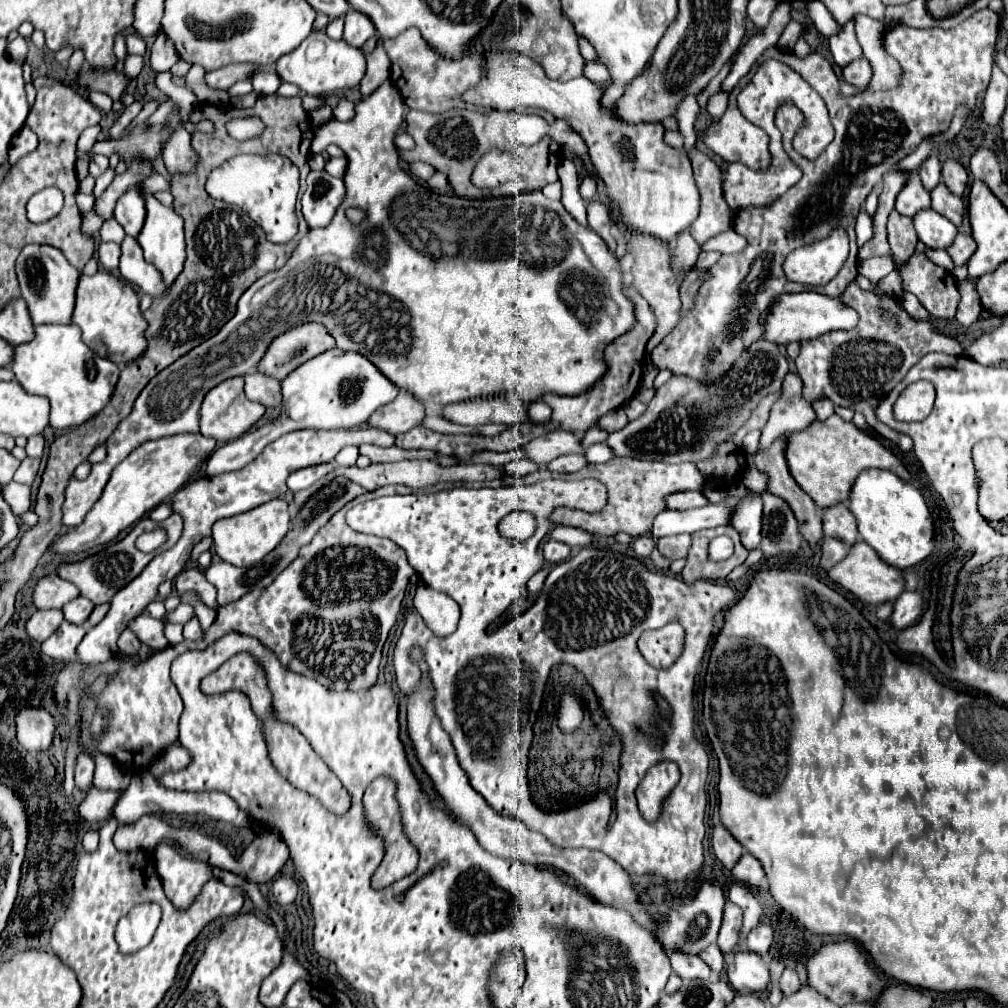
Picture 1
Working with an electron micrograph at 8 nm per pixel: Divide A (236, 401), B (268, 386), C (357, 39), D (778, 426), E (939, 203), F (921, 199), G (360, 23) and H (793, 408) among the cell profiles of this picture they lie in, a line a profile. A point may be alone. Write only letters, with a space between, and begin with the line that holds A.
A
B
C G
D H
E
F

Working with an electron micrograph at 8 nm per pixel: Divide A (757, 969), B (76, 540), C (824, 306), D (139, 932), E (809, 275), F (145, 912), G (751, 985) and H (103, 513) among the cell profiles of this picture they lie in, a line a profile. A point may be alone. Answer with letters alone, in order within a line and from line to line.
A G
B H
C
D F
E

